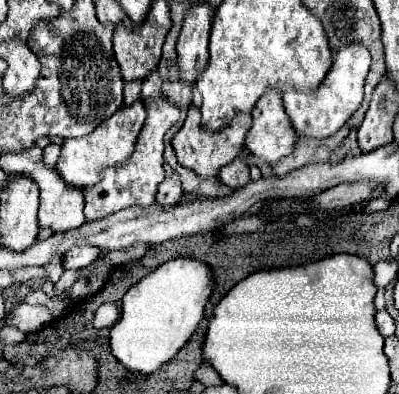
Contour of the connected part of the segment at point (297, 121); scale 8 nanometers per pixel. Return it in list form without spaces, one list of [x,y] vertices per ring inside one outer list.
[[[348,45],[334,55],[334,63],[324,83],[314,91],[284,91],[284,109],[298,135],[326,139],[334,135],[362,105],[364,79],[370,69],[370,53],[364,45]]]

